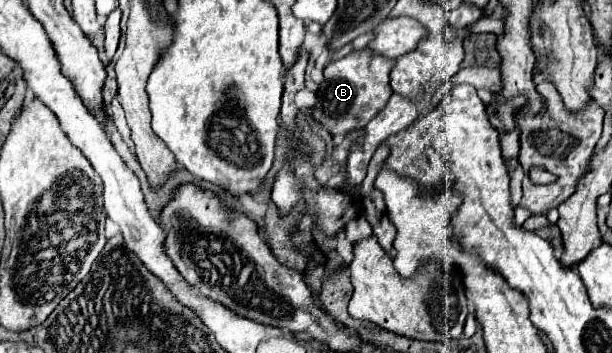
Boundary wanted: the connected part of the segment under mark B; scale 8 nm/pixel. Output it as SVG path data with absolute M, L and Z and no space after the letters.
M370 48L354 50L352 54L332 60L324 68L324 82L318 90L318 104L312 110L316 122L320 122L330 134L348 134L364 128L388 102L392 96L390 88L390 70L394 60L376 54Z

